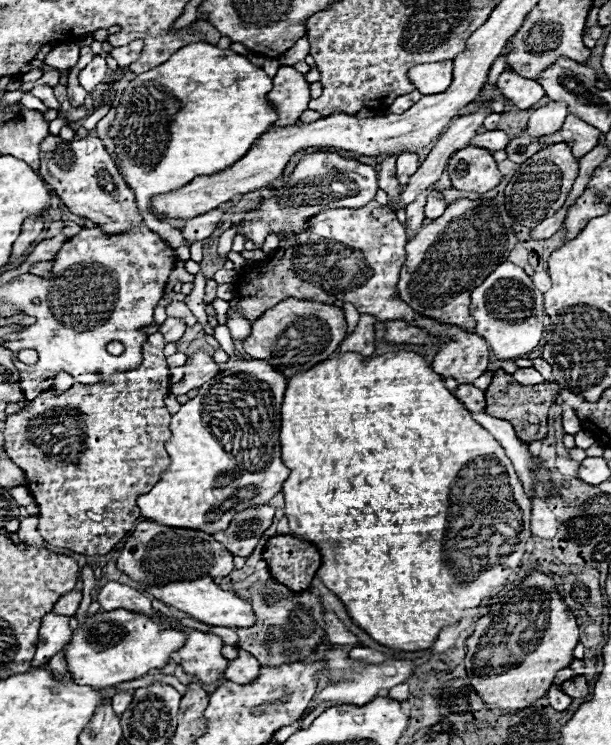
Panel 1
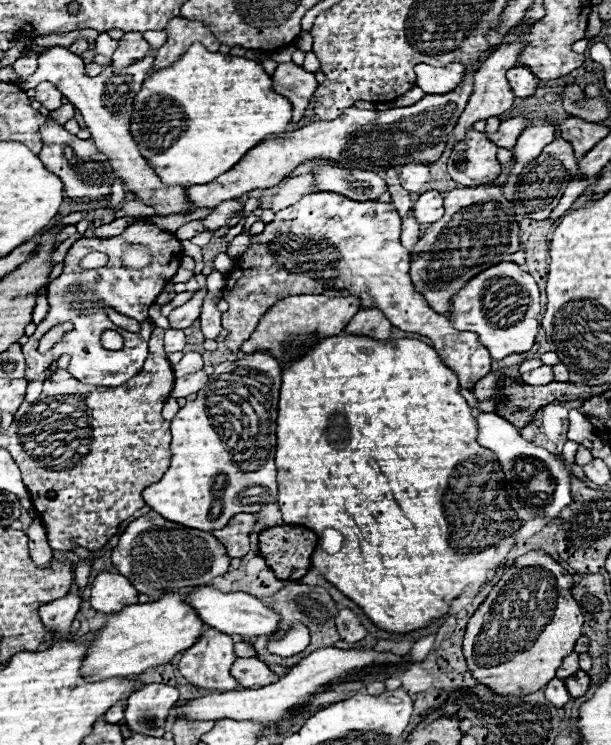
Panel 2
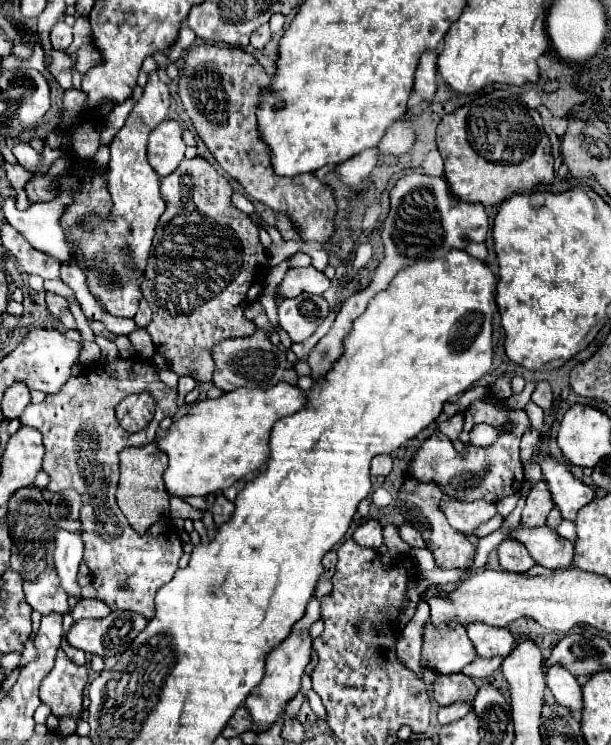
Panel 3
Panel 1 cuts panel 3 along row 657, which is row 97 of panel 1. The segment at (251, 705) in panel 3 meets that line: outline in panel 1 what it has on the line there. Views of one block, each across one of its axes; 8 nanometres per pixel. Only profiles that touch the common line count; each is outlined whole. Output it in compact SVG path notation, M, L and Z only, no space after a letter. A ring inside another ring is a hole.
M280 66L272 80L274 88L268 92L268 100L280 114L276 126L294 126L310 102L308 82L292 66Z

